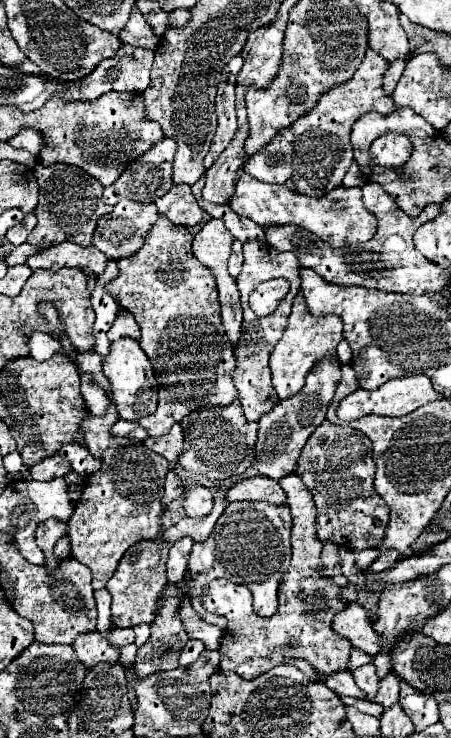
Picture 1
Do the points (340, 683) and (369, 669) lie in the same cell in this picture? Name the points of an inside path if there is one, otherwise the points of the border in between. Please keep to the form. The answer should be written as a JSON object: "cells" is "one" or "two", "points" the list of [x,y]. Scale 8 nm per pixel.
{"cells":"two","points":[[351,671],[351,675],[353,675],[356,684],[367,694],[367,699]]}

